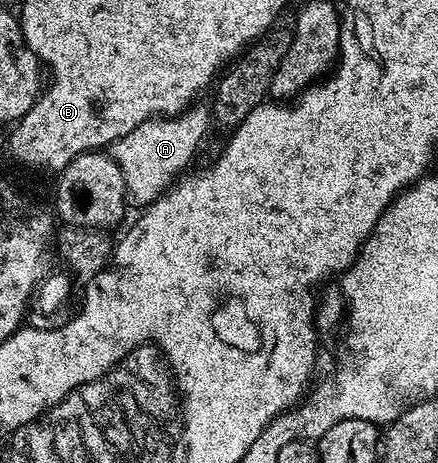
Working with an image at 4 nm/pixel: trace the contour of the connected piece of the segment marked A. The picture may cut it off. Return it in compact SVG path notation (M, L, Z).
M197 102L172 118L154 118L143 122L135 126L131 134L116 140L111 146L111 155L123 174L126 193L132 199L134 196L141 206L152 204L175 177L190 167L188 164L192 162L201 139L209 132L209 124L210 109Z

